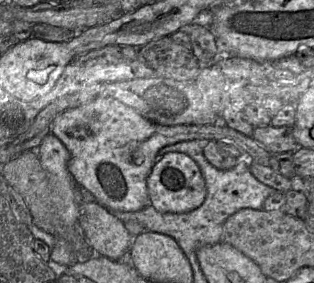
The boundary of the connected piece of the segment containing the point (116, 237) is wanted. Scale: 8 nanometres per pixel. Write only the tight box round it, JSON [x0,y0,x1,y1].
[79,202,133,260]

